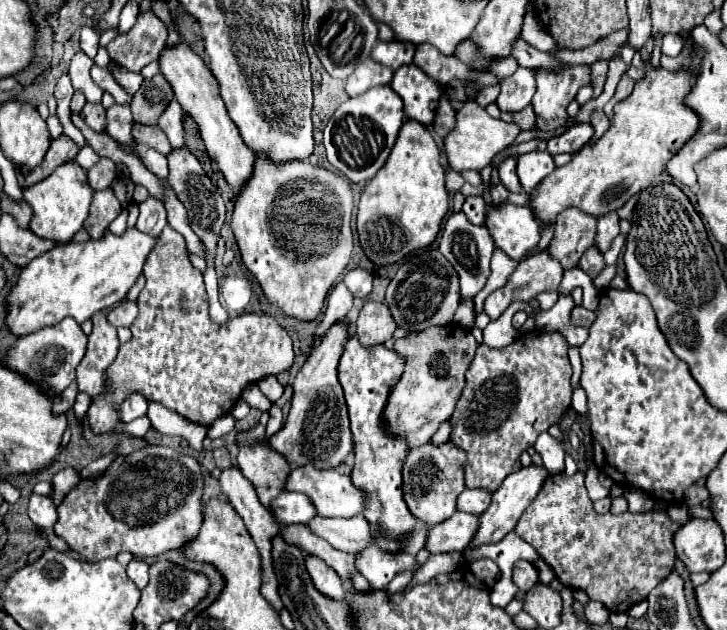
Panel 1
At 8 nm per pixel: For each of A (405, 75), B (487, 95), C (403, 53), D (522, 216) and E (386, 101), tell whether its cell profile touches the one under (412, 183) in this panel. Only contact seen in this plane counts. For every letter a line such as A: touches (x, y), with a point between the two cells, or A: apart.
A: touches (418, 122)
B: apart
C: apart
D: apart
E: touches (390, 151)

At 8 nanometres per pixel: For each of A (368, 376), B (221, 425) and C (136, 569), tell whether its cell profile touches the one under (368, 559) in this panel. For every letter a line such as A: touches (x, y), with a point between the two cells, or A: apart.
A: touches (387, 550)
B: apart
C: apart

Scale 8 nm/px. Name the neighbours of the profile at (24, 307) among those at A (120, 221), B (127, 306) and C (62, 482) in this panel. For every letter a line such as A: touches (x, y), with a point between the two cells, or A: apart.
A: touches (117, 234)
B: touches (115, 306)
C: apart

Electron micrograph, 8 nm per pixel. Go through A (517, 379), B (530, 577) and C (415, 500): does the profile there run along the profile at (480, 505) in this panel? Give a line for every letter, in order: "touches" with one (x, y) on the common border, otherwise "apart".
A: touches (480, 487)
B: apart
C: touches (457, 498)

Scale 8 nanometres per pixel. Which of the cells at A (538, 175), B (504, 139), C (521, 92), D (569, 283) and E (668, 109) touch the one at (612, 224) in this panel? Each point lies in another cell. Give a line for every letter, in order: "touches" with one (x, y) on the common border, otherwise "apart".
A: apart
B: apart
C: apart
D: apart
E: touches (606, 213)

